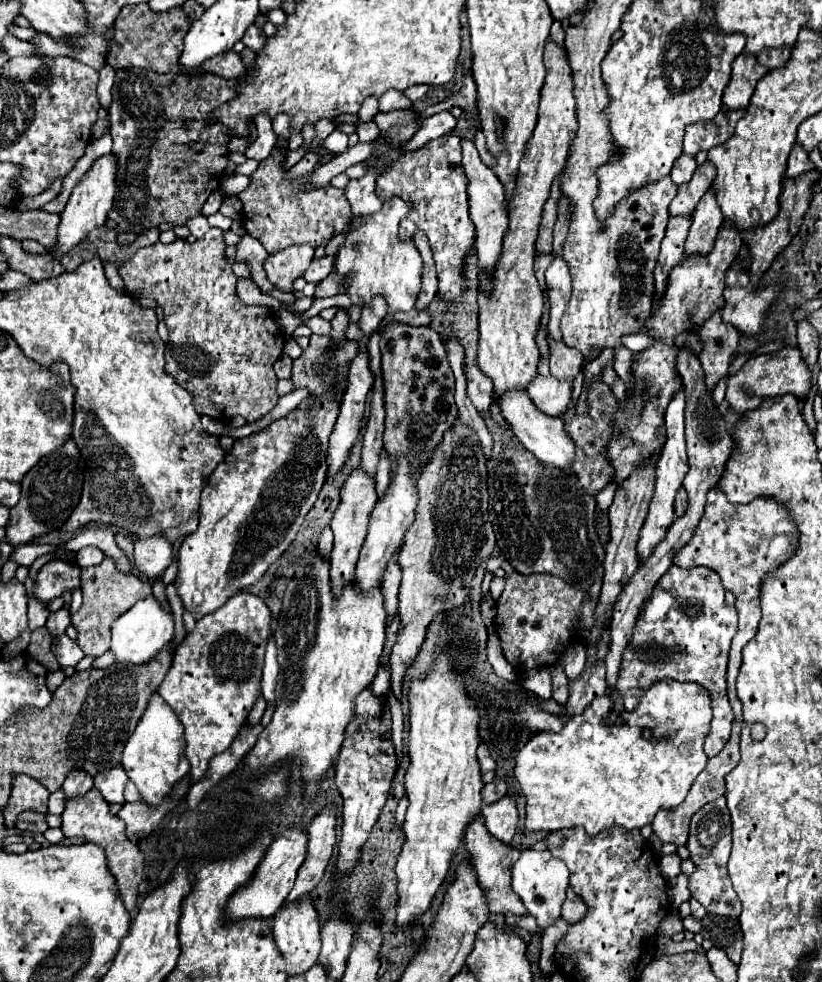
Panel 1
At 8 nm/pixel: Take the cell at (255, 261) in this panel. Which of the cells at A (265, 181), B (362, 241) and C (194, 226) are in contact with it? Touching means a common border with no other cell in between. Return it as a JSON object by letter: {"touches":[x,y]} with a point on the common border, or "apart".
{"A":{"touches":[260,242]},"B":"apart","C":"apart"}

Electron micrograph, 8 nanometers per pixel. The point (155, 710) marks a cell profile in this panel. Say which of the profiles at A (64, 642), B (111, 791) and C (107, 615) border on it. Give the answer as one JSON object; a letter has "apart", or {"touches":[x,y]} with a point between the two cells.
{"A":"apart","B":{"touches":[125,770]},"C":"apart"}

